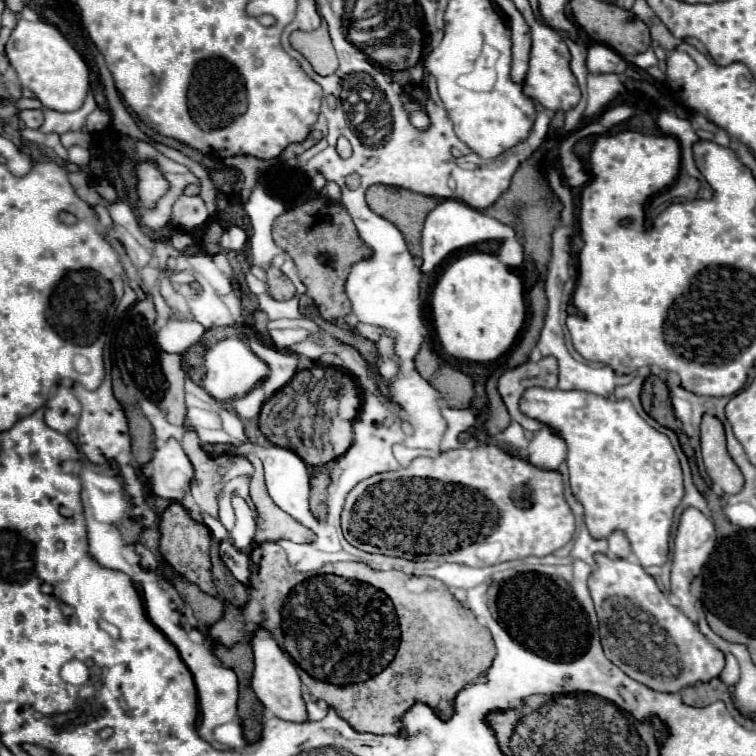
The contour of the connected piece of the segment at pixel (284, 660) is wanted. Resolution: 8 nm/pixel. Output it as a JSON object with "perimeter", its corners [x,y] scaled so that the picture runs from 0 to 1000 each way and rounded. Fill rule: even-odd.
{"perimeter":[[[340,831],[332,844],[335,865],[337,865],[337,886],[332,897],[332,910],[345,926],[345,931],[361,942],[364,947],[374,952],[406,952],[403,929],[398,923],[398,899],[393,892],[393,884],[388,873],[369,857],[369,852],[361,847],[358,836],[351,831]]]}

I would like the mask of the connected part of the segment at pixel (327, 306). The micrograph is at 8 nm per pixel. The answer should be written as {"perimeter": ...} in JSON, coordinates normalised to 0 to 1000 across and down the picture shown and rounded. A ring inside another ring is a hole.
{"perimeter":[[[417,259],[398,272],[382,275],[374,280],[374,286],[366,288],[361,299],[361,317],[374,333],[388,341],[406,389],[417,397],[430,423],[446,423],[464,413],[464,399],[454,384],[459,360],[470,344],[491,339],[491,333],[480,328],[480,320],[464,296],[462,280],[448,267]]]}

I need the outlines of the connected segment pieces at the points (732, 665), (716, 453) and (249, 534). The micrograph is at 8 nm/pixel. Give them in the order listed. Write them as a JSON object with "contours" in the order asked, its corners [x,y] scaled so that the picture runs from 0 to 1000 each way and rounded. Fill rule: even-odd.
{"contours":[[[[959,862],[959,873],[962,873],[962,878],[959,878],[951,899],[962,907],[972,907],[978,902],[978,878],[975,878],[972,868],[967,868],[964,862]]],[[[930,550],[927,601],[940,638],[959,653],[975,653],[983,646],[983,627],[959,593],[959,569],[946,550]]],[[[308,656],[308,672],[313,680],[313,693],[306,704],[306,720],[316,730],[329,733],[337,709],[337,675],[332,675],[316,656]]]]}

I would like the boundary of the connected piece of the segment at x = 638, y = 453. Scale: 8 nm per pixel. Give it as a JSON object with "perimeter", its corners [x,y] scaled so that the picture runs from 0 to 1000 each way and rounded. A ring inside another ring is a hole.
{"perimeter":[[[697,513],[687,542],[726,563],[750,587],[753,640],[774,672],[774,693],[784,712],[824,704],[851,751],[877,749],[885,738],[890,677],[903,659],[903,630],[885,579],[861,566],[832,529],[798,526],[782,519]]]}

